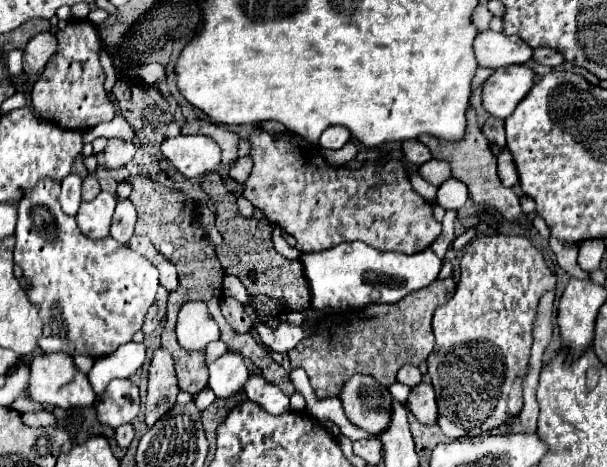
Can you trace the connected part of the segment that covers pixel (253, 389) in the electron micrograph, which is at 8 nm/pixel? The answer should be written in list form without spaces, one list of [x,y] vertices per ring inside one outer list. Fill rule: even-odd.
[[[252,374],[244,386],[244,392],[250,402],[258,404],[272,416],[290,412],[290,398],[286,394],[282,394],[274,384],[266,382],[262,376]]]

